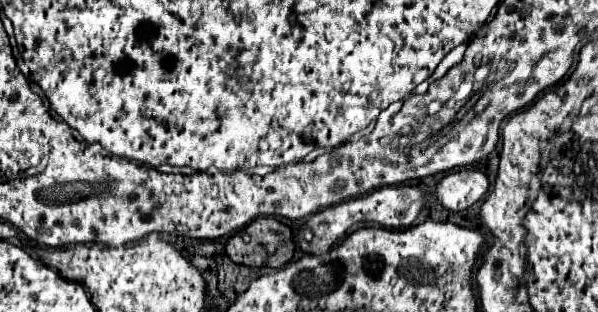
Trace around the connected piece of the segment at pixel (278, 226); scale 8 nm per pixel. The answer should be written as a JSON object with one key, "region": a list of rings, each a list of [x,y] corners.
{"region":[[[260,217],[254,219],[250,225],[246,225],[244,229],[240,229],[238,233],[234,233],[228,241],[226,241],[226,255],[240,265],[248,265],[248,267],[274,267],[280,269],[284,267],[292,255],[294,255],[294,235],[292,229],[288,225],[284,225],[278,219],[272,217]]]}

